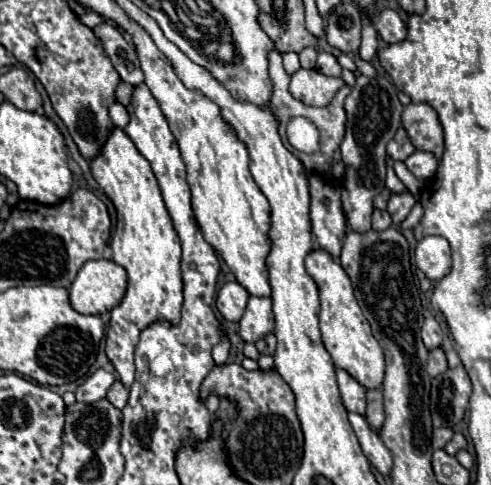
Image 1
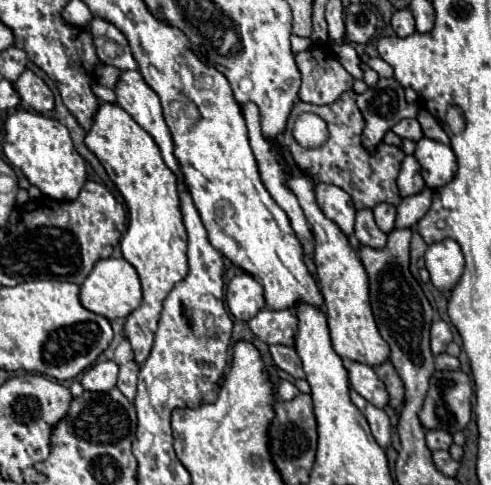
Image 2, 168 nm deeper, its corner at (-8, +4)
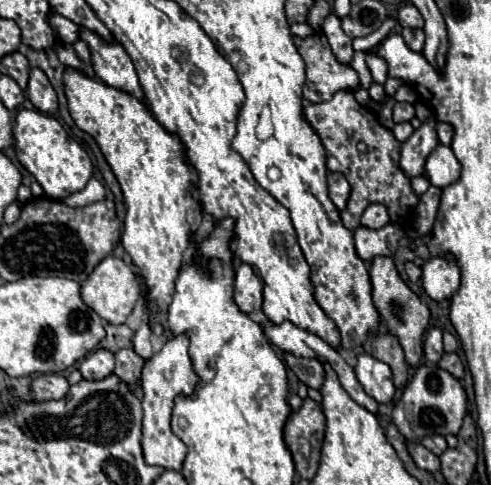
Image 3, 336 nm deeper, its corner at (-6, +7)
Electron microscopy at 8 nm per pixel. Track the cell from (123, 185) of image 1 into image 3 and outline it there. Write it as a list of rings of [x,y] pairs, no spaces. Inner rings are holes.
[[[66,68],[64,84],[70,116],[80,130],[96,140],[120,182],[128,208],[122,246],[144,278],[144,298],[152,312],[150,328],[154,336],[160,336],[164,332],[168,316],[166,308],[174,294],[174,280],[180,274],[184,252],[190,246],[192,232],[200,224],[200,220],[188,222],[188,210],[200,210],[198,202],[190,194],[196,172],[184,162],[184,148],[180,140],[168,134],[140,100],[72,68]]]

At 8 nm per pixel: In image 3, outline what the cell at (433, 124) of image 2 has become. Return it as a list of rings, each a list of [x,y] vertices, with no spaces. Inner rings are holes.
[[[438,122],[436,124],[436,134],[438,134],[438,140],[440,140],[440,144],[450,144],[452,142],[452,134],[454,134],[454,130],[450,128],[450,124],[444,124],[444,122]]]

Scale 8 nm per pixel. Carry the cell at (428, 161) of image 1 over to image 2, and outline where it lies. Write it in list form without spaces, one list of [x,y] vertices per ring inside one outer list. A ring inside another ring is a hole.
[[[422,137],[416,143],[414,155],[422,167],[422,177],[430,189],[442,187],[456,173],[456,155],[448,145]]]

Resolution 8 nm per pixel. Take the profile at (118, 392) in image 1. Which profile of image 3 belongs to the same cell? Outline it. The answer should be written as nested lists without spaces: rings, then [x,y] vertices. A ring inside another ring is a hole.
[[[126,348],[126,350],[120,350],[116,354],[116,370],[114,374],[132,388],[132,392],[138,396],[142,396],[142,388],[138,384],[138,378],[140,378],[140,370],[142,370],[142,364],[144,360],[132,350],[132,348]]]

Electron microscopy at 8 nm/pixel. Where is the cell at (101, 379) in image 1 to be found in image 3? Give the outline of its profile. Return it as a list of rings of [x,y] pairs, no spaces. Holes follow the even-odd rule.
[[[100,348],[82,360],[78,370],[84,380],[102,380],[114,372],[114,354]]]

